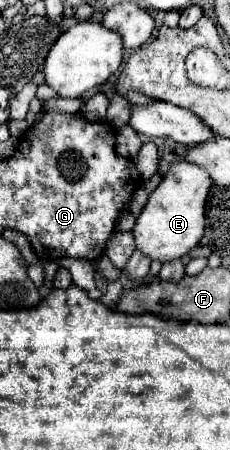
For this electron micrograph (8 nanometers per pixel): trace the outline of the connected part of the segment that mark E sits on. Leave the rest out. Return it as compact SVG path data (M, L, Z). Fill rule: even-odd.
M179 161L165 175L161 185L149 195L137 223L133 227L135 247L143 257L151 261L175 261L183 259L205 233L205 199L211 187L209 173L193 163Z

